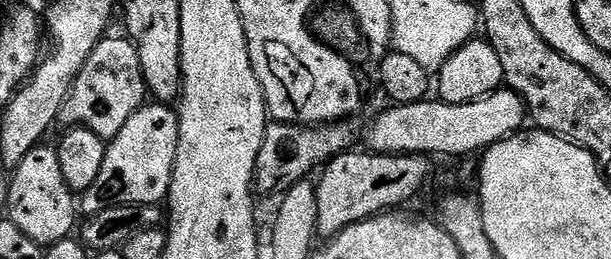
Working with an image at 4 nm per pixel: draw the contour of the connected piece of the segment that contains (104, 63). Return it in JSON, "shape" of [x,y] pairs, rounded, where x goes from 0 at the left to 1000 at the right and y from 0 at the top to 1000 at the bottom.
{"shape":[[[172,143],[164,154],[160,174],[154,174],[154,205],[147,205],[147,220],[141,220],[141,251],[134,251],[134,282],[128,282],[128,297],[101,405],[97,471],[105,475],[106,494],[139,490],[160,514],[160,529],[182,544],[187,529],[193,529],[193,514],[200,514],[200,483],[206,483],[206,467],[213,467],[216,440],[237,409],[237,398],[239,340],[232,236],[226,236],[226,189],[208,143],[198,143],[198,151]]]}

